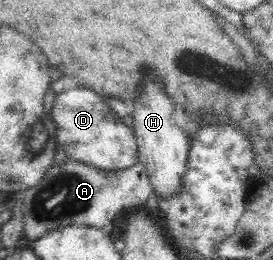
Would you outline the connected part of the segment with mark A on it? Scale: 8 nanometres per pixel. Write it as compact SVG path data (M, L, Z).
M68 159L47 169L35 187L23 193L22 211L24 213L24 230L27 239L35 241L54 225L89 225L101 228L115 219L115 215L127 213L138 206L145 206L149 195L153 193L147 168L142 161L119 171L103 171L80 161Z

